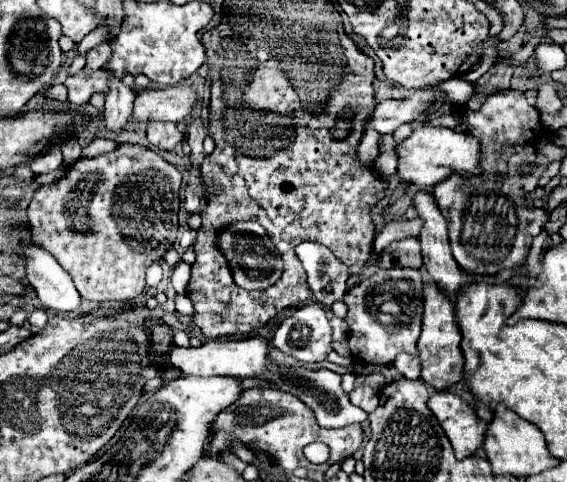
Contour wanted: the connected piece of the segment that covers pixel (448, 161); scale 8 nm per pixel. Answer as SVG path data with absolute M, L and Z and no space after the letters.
M420 126L400 146L394 144L392 136L382 136L380 150L384 152L384 150L392 150L392 148L398 150L398 176L420 188L432 188L438 182L450 178L452 174L460 174L464 178L474 178L474 176L482 174L478 140L470 134L460 134L450 128Z

